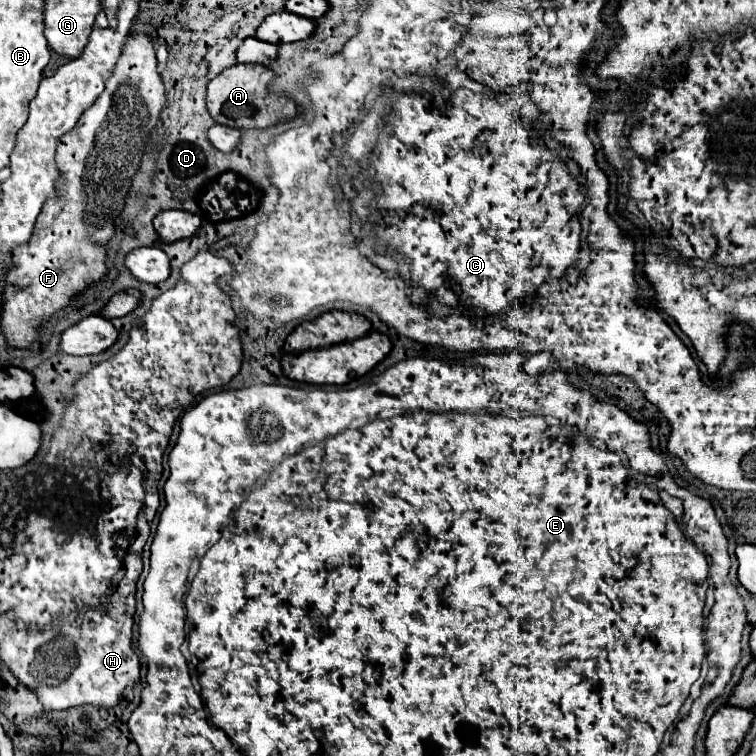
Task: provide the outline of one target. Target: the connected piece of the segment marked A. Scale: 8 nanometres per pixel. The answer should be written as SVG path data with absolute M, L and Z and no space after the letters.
M234 65L224 69L218 77L214 77L206 89L206 107L212 119L220 125L234 129L262 129L276 125L278 121L290 119L296 115L296 105L284 97L276 97L266 91L266 85L274 73L262 65Z

